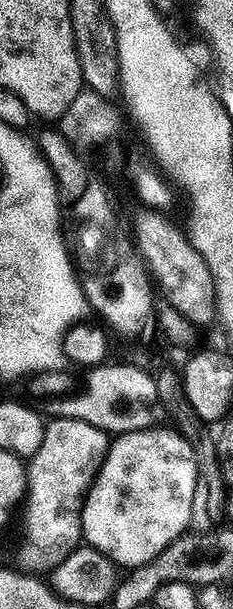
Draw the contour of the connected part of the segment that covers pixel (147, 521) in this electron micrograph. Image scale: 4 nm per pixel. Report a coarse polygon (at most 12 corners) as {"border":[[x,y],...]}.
{"border":[[117,434],[85,544],[131,570],[191,528],[195,446]]}

